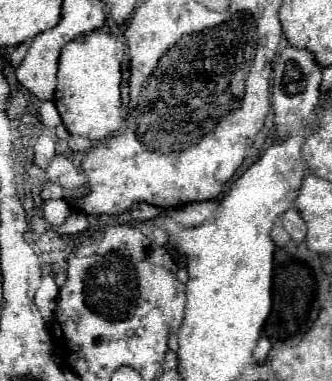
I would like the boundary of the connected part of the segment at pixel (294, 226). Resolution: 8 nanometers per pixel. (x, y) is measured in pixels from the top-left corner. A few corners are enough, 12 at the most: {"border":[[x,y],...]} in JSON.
{"border":[[294,207],[280,217],[294,243],[304,241],[306,227]]}

